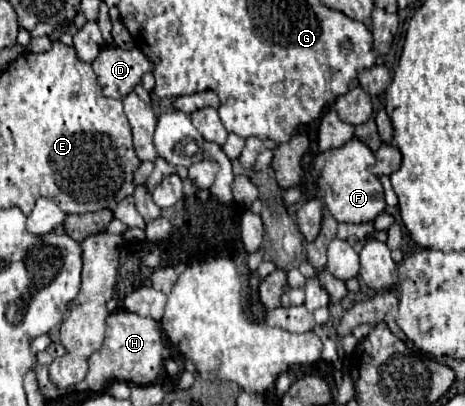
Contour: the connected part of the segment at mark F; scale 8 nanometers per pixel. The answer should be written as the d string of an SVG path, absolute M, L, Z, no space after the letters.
M355 136L339 148L317 154L313 162L315 182L323 192L323 202L327 210L335 216L337 222L349 222L349 224L371 222L377 218L377 214L385 210L383 186L379 178L371 172L373 164L375 164L375 154L367 148L367 144L363 144Z

